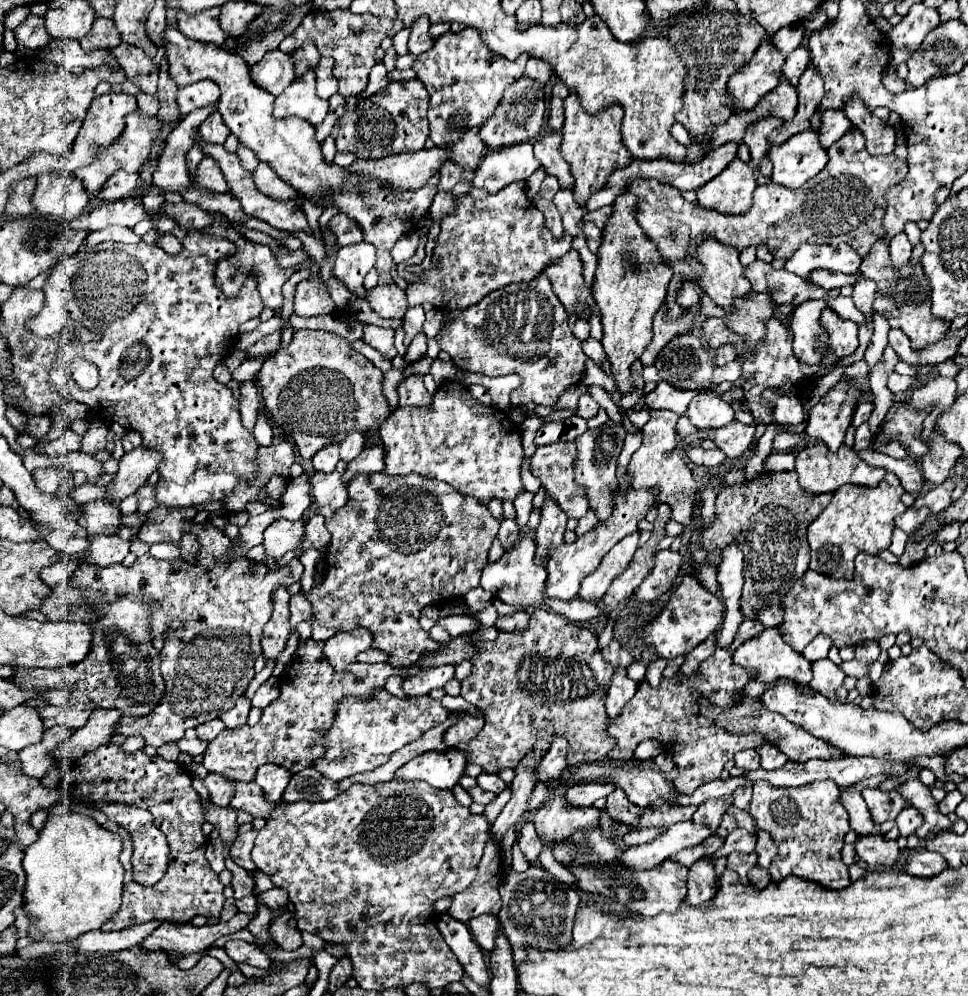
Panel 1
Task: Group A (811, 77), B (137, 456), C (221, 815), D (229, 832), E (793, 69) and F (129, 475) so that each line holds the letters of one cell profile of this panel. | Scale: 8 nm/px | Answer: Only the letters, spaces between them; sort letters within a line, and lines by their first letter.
A
B F
C D
E

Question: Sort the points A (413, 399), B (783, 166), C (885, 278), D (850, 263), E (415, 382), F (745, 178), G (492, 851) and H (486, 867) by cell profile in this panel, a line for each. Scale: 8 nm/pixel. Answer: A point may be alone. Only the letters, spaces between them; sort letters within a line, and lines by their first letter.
A E
B
C
D
F
G H

